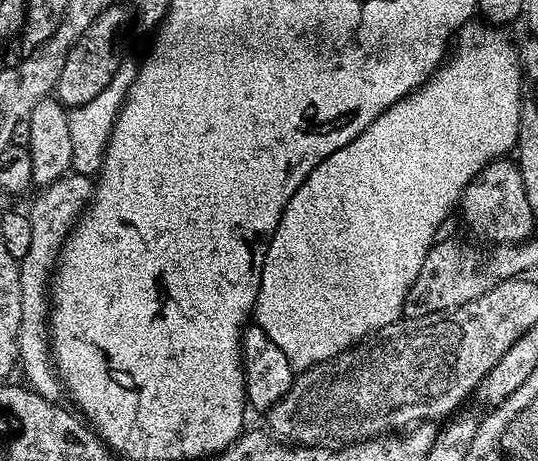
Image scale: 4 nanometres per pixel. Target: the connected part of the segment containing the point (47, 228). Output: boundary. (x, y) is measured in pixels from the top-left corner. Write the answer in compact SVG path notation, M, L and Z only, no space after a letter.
M67 173L65 178L57 178L50 186L41 187L38 199L28 207L32 224L32 244L28 256L20 259L20 328L18 329L18 362L20 370L26 373L25 381L29 389L49 402L58 402L64 394L64 387L58 371L54 369L50 352L50 295L48 287L52 282L58 252L66 235L70 233L77 217L86 209L90 200L92 182L87 175Z

